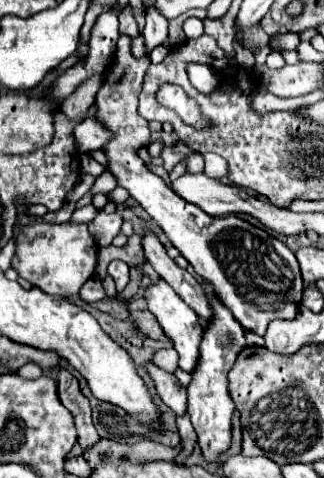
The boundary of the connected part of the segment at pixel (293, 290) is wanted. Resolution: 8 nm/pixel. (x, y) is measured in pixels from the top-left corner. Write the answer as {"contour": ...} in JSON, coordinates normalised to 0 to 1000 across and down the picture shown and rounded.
{"contour":[[[377,73],[364,86],[364,103],[358,103],[358,132],[352,132],[352,157],[333,157],[327,169],[315,174],[302,199],[296,199],[296,249],[309,257],[321,257],[346,278],[352,291],[321,308],[321,320],[340,333],[340,349],[333,358],[364,374],[364,387],[395,395],[401,412],[414,412],[444,441],[500,475],[500,483],[512,487],[512,496],[525,500],[525,508],[580,542],[580,550],[599,559],[599,567],[654,596],[667,621],[679,626],[679,634],[691,634],[691,642],[710,646],[710,655],[722,659],[722,667],[759,688],[759,692],[784,692],[790,701],[815,701],[821,684],[833,672],[846,667],[907,667],[920,655],[920,638],[932,626],[932,609],[938,609],[938,588],[926,575],[926,559],[920,546],[907,538],[907,529],[852,496],[840,496],[827,483],[784,475],[759,462],[747,462],[741,454],[704,450],[704,454],[654,454],[642,446],[630,446],[617,433],[574,425],[568,416],[556,416],[543,404],[531,404],[531,395],[488,370],[475,366],[451,341],[426,328],[426,312],[451,303],[451,295],[463,291],[463,270],[457,270],[457,253],[444,245],[426,241],[426,199],[438,190],[438,169],[451,157],[451,144],[463,136],[457,119],[407,119],[401,111],[401,77]]]}

